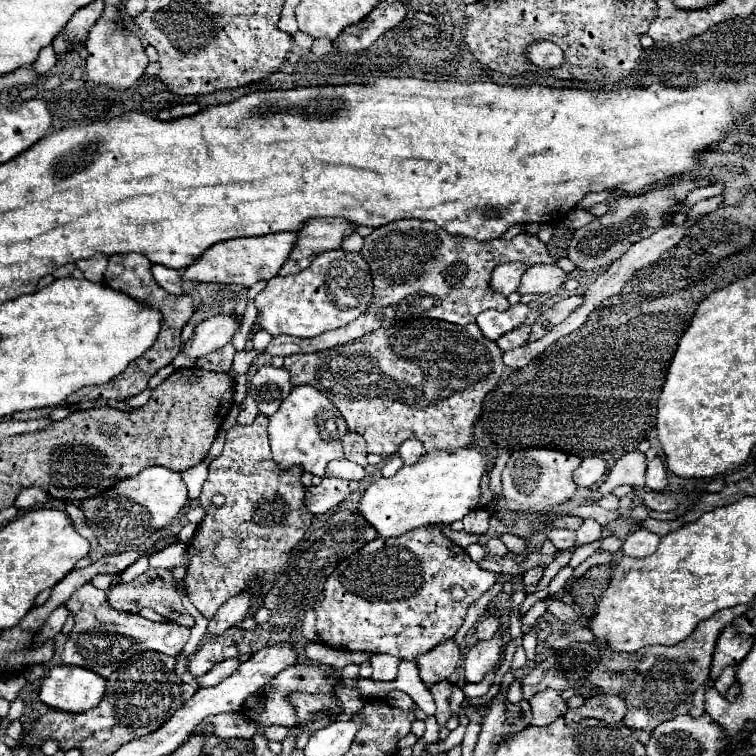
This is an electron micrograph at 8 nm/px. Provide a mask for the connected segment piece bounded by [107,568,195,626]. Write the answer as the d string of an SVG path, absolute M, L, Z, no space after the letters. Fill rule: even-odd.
M151 568L149 572L141 574L139 578L135 578L133 582L129 584L115 584L111 590L109 590L109 604L113 608L121 608L121 610L127 610L127 612L139 612L141 608L153 608L157 614L161 614L163 618L177 618L177 622L181 626L193 626L195 620L193 616L185 610L183 602L181 602L181 596L177 592L177 586L175 586L175 578L173 578L173 572L171 570L163 570L163 568Z

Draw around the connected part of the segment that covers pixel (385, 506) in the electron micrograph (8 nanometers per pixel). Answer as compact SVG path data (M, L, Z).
M479 448L427 452L415 464L403 466L395 476L369 484L359 498L357 512L383 538L395 538L425 524L453 524L477 508L481 498L479 482L491 470L491 462L493 458Z

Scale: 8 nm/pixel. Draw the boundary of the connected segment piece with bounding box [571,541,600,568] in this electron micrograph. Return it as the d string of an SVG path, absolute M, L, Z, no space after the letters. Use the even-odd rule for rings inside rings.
M599 541L593 542L591 544L587 544L585 546L581 546L575 550L572 558L571 558L571 567L576 568L582 562L584 562L595 550L599 548Z

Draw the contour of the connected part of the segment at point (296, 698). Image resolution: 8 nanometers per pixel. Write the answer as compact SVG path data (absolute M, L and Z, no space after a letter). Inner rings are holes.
M291 692L289 696L295 714L297 714L297 722L295 726L301 726L305 722L309 722L313 716L325 712L331 718L339 716L343 712L343 706L339 702L339 698L335 698L333 694L303 694L303 692Z

